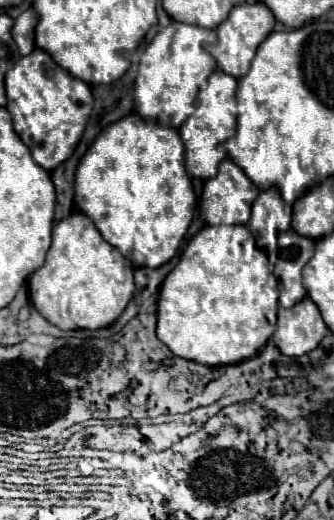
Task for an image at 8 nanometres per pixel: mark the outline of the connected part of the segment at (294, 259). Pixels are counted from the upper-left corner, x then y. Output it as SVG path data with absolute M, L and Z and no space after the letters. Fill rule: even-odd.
M290 229L278 235L278 261L274 263L274 275L280 287L280 305L292 307L298 303L306 289L302 285L302 267L314 255L314 241L300 237Z

